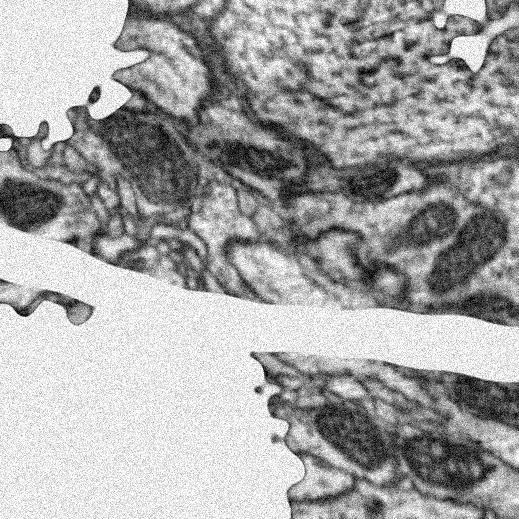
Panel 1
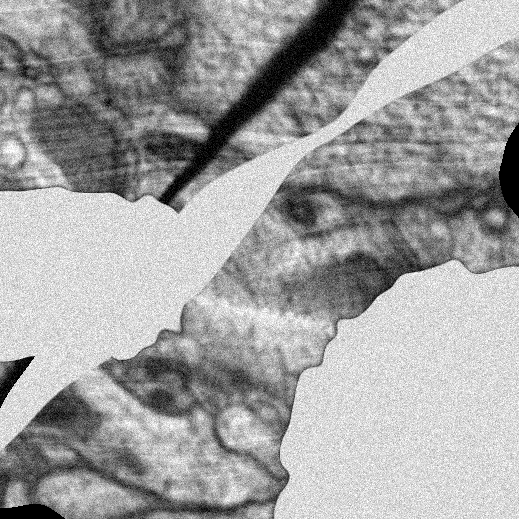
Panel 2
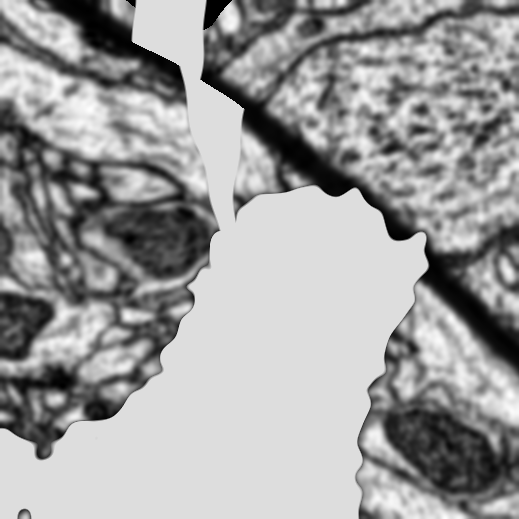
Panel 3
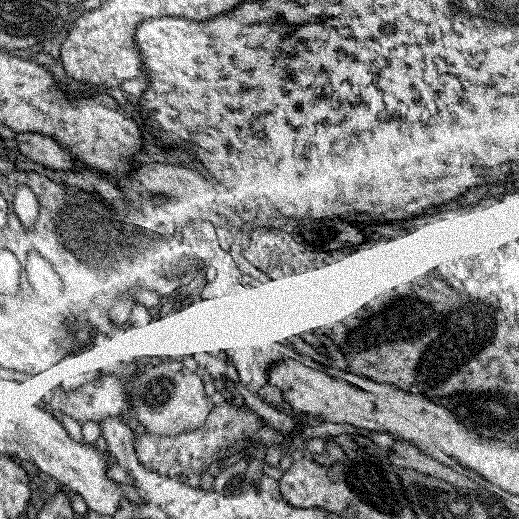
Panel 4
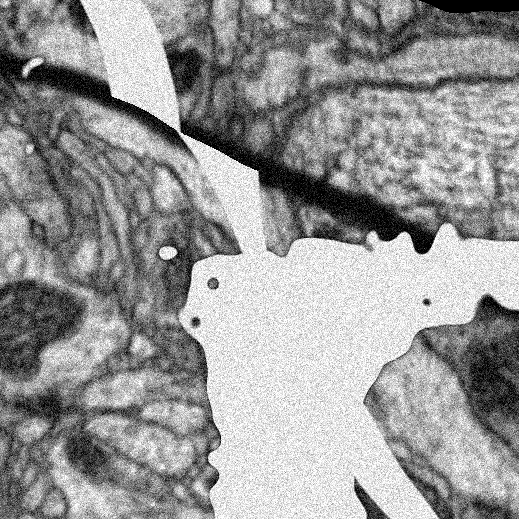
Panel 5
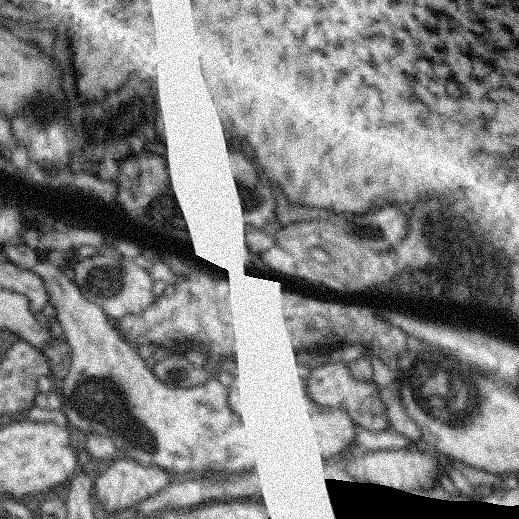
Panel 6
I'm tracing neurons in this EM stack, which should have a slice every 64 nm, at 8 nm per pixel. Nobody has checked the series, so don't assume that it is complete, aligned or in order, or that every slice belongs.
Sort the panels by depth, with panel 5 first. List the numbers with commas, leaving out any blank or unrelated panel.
5, 3, 1, 4, 2, 6

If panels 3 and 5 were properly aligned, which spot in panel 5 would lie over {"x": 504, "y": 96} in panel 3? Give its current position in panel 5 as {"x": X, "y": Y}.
{"x": 513, "y": 159}

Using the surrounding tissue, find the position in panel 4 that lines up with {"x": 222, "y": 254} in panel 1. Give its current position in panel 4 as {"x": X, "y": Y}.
{"x": 249, "y": 367}

